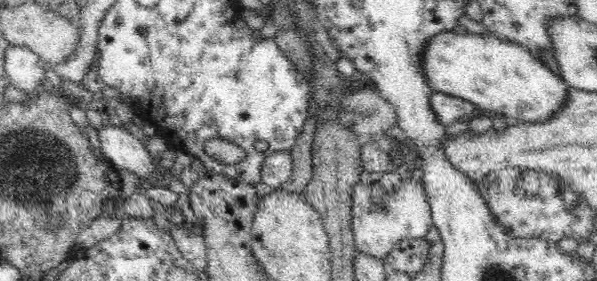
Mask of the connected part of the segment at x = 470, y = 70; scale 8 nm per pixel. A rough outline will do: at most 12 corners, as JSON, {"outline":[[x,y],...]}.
{"outline":[[490,33],[423,52],[434,91],[509,121],[545,121],[569,87]]}

